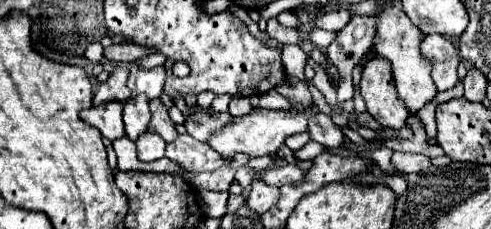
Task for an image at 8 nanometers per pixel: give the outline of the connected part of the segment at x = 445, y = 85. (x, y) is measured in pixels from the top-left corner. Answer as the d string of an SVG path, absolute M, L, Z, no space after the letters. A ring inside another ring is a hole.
M426 35L422 39L422 53L432 63L432 79L438 91L452 89L458 83L456 67L460 63L458 49L448 37L440 35Z

